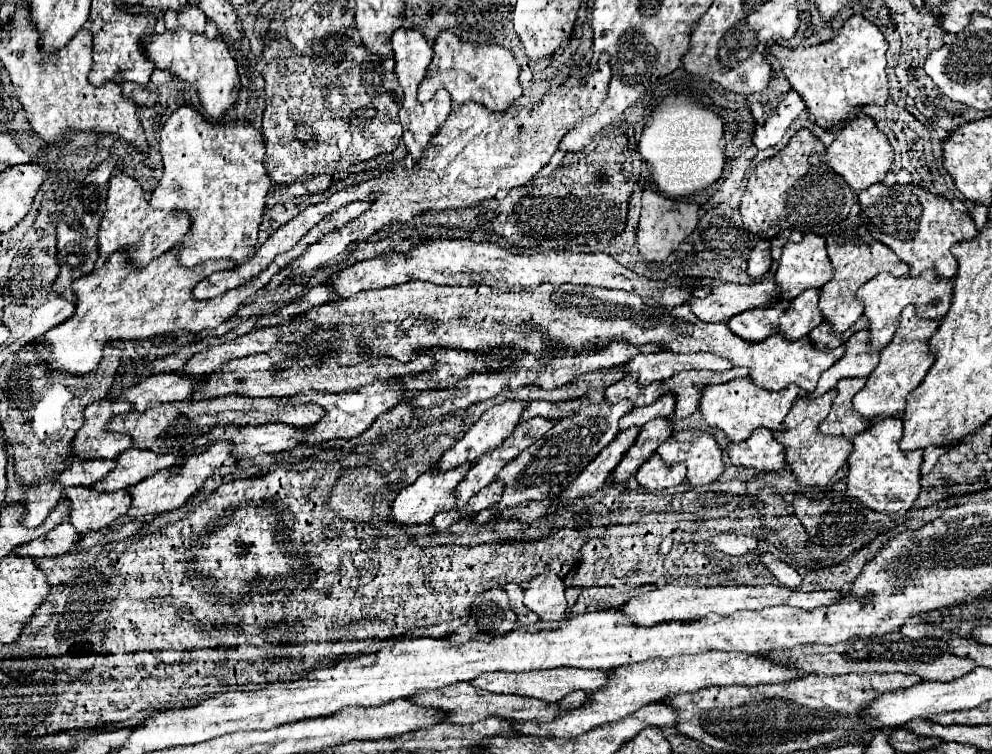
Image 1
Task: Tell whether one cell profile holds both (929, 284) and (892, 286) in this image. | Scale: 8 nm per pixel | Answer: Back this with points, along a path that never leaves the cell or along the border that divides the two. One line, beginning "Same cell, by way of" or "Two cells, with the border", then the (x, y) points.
Same cell, by way of (911, 281)

